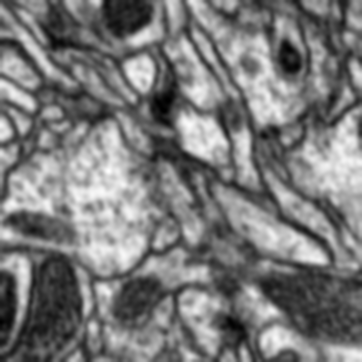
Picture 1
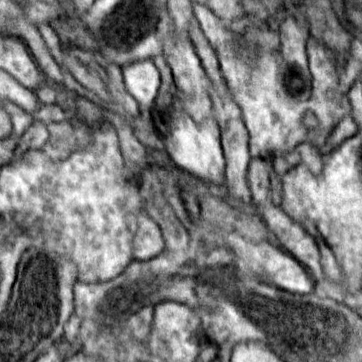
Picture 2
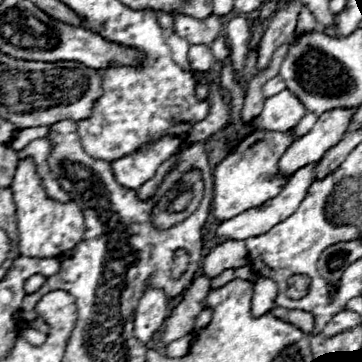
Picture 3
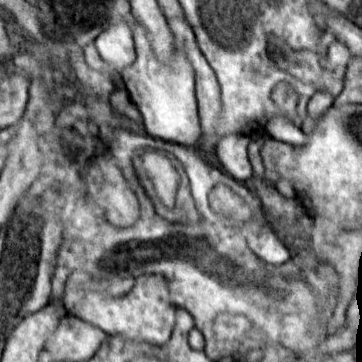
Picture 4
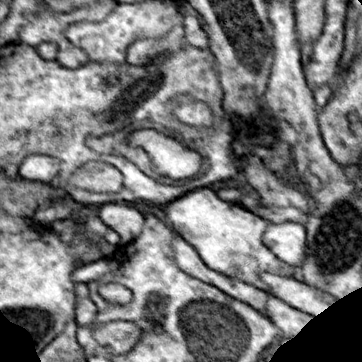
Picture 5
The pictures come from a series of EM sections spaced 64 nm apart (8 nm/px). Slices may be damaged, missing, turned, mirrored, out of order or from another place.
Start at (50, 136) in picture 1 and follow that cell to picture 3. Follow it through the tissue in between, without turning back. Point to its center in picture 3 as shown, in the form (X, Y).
(195, 31)

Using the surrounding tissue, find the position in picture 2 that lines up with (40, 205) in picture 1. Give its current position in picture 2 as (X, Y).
(29, 203)

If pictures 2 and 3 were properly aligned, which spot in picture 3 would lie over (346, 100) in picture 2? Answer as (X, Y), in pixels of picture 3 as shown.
(333, 311)

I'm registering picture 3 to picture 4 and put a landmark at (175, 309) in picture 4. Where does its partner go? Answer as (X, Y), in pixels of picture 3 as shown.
(58, 252)

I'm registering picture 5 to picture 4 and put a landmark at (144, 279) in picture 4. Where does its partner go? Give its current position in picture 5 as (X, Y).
(122, 69)

